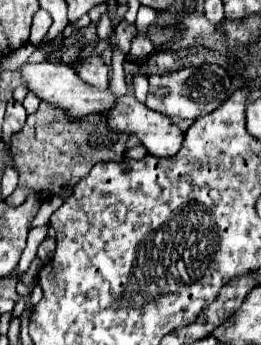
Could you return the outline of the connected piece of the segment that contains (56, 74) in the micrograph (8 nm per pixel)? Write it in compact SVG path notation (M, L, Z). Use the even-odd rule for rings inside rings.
M41 62L41 64L25 64L23 66L23 78L29 86L31 92L35 92L41 100L47 100L49 104L55 104L63 108L69 116L85 116L93 112L109 112L115 106L117 96L111 94L111 90L97 90L89 84L85 84L71 66L57 66L51 62Z

